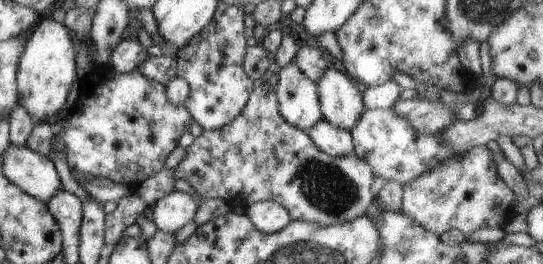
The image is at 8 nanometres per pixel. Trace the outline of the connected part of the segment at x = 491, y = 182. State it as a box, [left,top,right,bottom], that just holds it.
[400,145,516,237]

